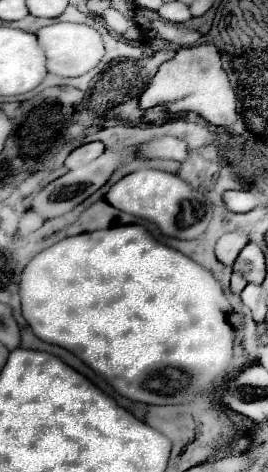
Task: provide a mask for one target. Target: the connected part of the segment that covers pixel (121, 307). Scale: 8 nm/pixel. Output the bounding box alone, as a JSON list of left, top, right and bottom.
[19,225,233,405]

